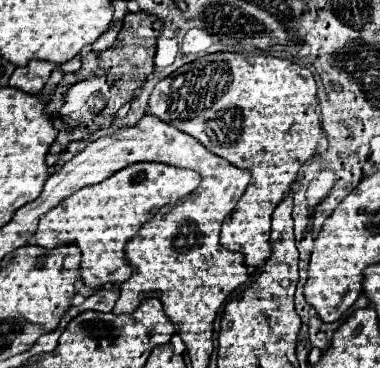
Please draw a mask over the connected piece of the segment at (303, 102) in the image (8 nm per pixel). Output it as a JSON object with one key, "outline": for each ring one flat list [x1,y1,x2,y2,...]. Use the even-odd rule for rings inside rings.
{"outline":[[217,52,201,60,183,64,175,74,163,78,149,96,149,112,163,122,183,130,199,140,213,154,229,160,233,166,247,168,253,182,237,202,233,214,221,226,221,244,233,252,245,254,247,266,263,266,271,256,269,218,271,212,289,194,301,166,319,154,319,142,325,130,319,120,317,86,309,68,267,54,231,54]]}

